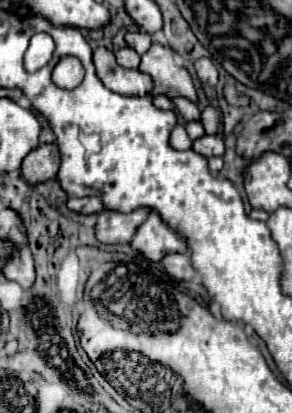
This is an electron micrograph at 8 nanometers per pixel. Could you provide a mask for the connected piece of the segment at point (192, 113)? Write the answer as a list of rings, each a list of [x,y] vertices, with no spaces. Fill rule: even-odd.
[[[176,96],[176,98],[172,98],[172,102],[174,102],[174,106],[176,106],[176,110],[184,116],[184,120],[200,120],[200,110],[196,108],[196,104],[194,102],[190,102],[188,98],[184,98],[184,96]]]

